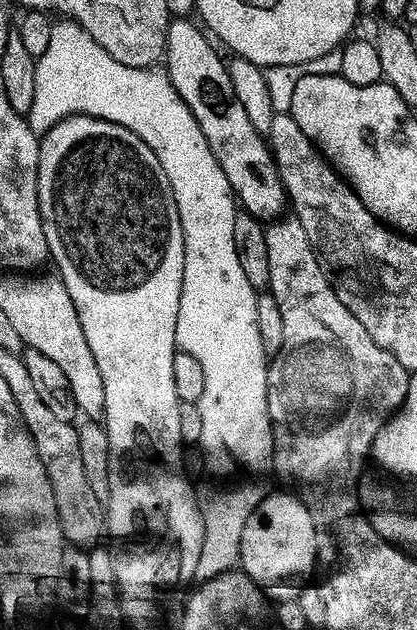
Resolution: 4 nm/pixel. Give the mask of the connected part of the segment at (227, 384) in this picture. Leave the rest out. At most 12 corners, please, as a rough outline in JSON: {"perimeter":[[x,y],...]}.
{"perimeter":[[53,23],[27,114],[153,150],[185,256],[175,337],[203,369],[196,578],[238,564],[273,425],[239,207],[164,70]]}

